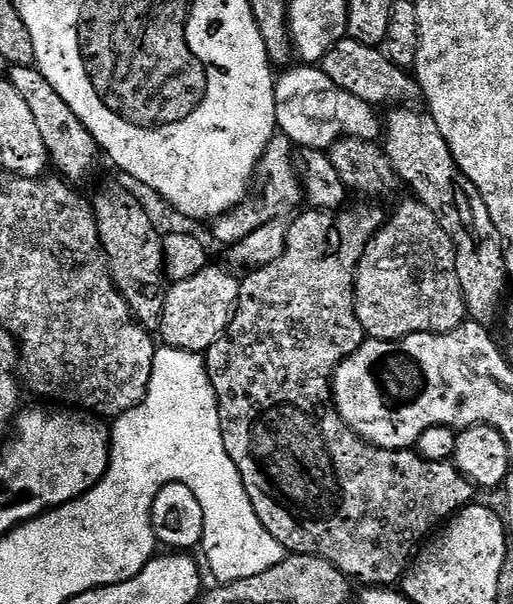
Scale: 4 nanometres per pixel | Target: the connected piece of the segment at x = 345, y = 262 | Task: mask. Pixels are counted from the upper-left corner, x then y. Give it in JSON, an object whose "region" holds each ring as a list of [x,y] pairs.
{"region":[[[346,207],[335,213],[299,212],[290,221],[288,239],[284,243],[284,252],[280,254],[280,259],[276,259],[276,263],[268,263],[264,267],[247,272],[246,278],[244,276],[241,278],[234,318],[230,320],[229,327],[223,331],[222,337],[216,339],[216,343],[212,343],[212,347],[206,350],[204,360],[208,379],[216,391],[224,447],[232,463],[236,463],[236,471],[240,471],[242,482],[248,491],[248,499],[252,499],[252,507],[260,523],[264,523],[264,527],[272,535],[272,539],[279,541],[290,553],[307,553],[313,557],[328,559],[328,563],[336,566],[341,573],[346,574],[347,578],[355,582],[363,581],[361,583],[363,586],[394,587],[401,582],[402,575],[411,564],[416,550],[431,536],[432,530],[449,521],[459,509],[465,509],[471,504],[475,500],[476,489],[472,482],[459,471],[458,466],[450,461],[429,461],[421,457],[417,451],[409,449],[378,449],[367,443],[363,437],[357,437],[344,423],[344,419],[340,419],[338,408],[334,405],[332,388],[334,368],[344,359],[348,359],[348,355],[352,355],[360,348],[363,341],[367,340],[366,332],[362,330],[362,324],[356,315],[354,276],[367,243],[386,224],[387,219],[387,214],[381,213],[378,209],[350,208]]]}

